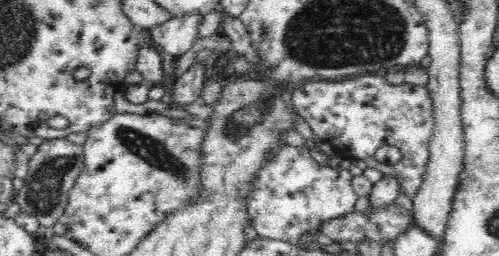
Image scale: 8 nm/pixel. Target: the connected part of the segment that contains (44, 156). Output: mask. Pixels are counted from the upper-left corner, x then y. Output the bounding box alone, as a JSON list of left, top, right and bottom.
[17,138,85,230]

